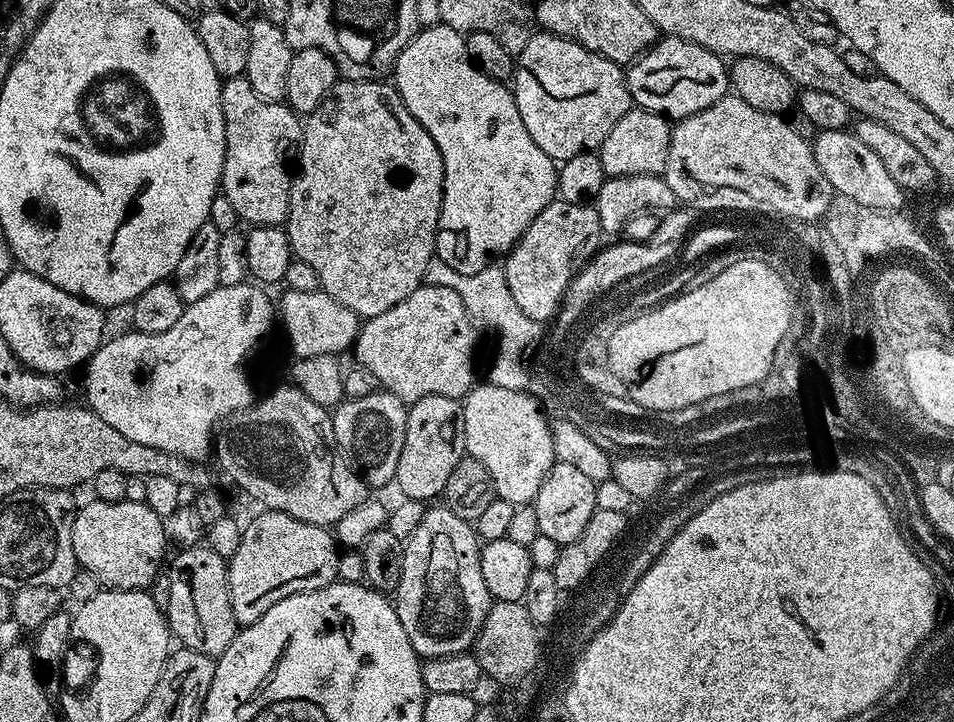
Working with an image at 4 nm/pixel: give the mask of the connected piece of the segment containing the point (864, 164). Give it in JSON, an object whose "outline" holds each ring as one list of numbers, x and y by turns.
{"outline":[[817,131,811,146,814,162,818,162,818,170,822,170,829,188,835,195,883,212,895,212,905,207,904,189,898,186,898,182,894,182,894,178,890,178,886,166,882,166,878,157,863,142,858,142,858,138,851,131]]}

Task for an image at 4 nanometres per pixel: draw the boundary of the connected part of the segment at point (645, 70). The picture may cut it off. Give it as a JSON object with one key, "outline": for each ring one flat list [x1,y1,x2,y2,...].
{"outline":[[676,36,661,37,625,71,628,93,633,103,648,112,677,121,692,117,718,103,730,90,730,72,725,59]]}

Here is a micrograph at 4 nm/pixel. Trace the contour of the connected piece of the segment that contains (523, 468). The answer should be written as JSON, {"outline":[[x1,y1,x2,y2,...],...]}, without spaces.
{"outline":[[480,382,463,397,462,419,467,455,473,456,475,460,482,462,482,466,486,466,486,470,490,470,490,478,496,487,497,497,517,506,532,504,546,474,551,470,552,465,557,463,554,442,549,441,548,432,545,432,549,417,542,411,537,398,520,389,504,389,493,382,487,384]]}

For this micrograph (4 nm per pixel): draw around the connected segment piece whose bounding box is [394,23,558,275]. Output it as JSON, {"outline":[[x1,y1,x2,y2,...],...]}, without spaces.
{"outline":[[441,23,421,27,417,31,415,38,398,54,394,65,395,72,396,80,394,79,394,87,397,94,402,98,402,102,406,102,406,110,410,110,410,114,414,114,414,118,418,118,418,122,428,131,430,138,434,138,438,150,442,154,442,162,444,163,444,197,442,198,440,221,438,222,438,230,436,232,436,256,441,258,443,262,446,262,448,266,453,267,454,270,458,270,459,274,474,275,490,264,488,256,498,255,497,257,499,257,501,254,511,252,512,247,520,241,520,235,526,230,526,226,530,226,530,222,534,222,534,218,538,218,538,214,542,214,542,210,551,200,557,199,557,161,550,159,540,149,538,142,534,142,534,138,530,138,530,134,522,122,522,114,518,114,518,106,516,105,513,89,507,83,490,78,468,57,466,39,458,30]]}

